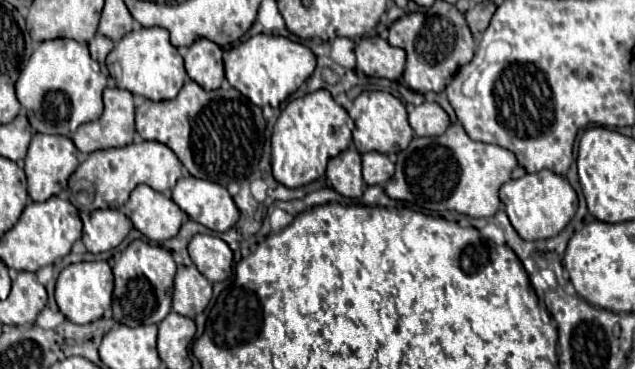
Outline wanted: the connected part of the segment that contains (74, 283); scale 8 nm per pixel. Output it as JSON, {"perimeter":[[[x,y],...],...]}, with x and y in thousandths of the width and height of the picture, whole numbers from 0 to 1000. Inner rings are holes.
{"perimeter":[[[131,707],[106,718],[87,772],[87,810],[96,848],[115,875],[143,875],[159,864],[175,837],[175,794],[178,794],[178,734],[169,707]]]}

